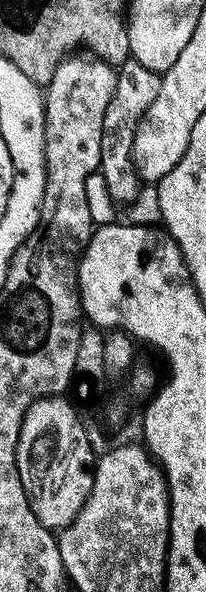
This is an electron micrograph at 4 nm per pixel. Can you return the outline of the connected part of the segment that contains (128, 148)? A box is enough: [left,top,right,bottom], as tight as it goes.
[99,59,163,204]

